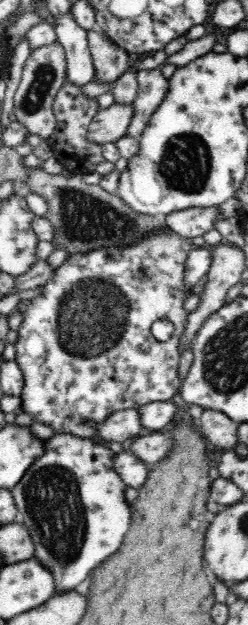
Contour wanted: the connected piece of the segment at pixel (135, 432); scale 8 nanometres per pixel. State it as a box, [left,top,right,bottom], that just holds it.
[93,409,142,445]

